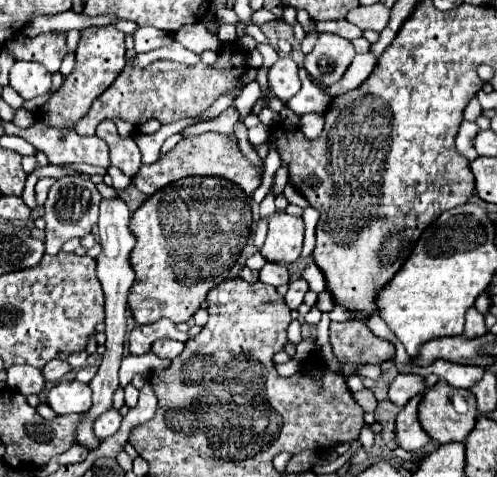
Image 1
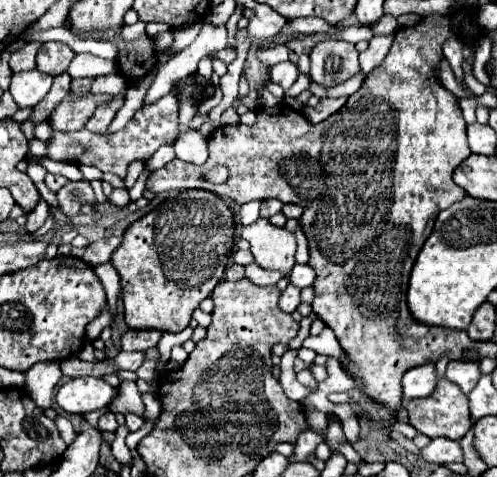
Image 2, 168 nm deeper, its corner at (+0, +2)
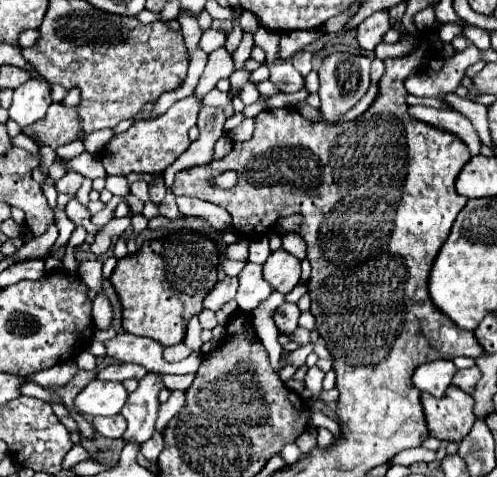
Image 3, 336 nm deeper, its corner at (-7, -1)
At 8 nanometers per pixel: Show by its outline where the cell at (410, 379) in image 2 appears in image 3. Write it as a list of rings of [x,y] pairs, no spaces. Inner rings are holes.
[[[436,360],[436,362],[426,362],[416,368],[412,382],[422,390],[430,392],[432,396],[440,398],[444,396],[446,388],[452,382],[452,376],[456,374],[456,366],[452,360]]]

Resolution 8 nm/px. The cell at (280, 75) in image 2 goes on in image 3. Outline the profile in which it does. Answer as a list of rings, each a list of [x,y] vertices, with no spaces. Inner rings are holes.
[[[290,62],[270,64],[270,80],[280,92],[298,92],[304,88],[304,78]]]

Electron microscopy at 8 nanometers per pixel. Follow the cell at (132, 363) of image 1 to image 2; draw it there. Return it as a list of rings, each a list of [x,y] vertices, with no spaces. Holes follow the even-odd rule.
[[[123,381],[119,387],[119,397],[111,403],[113,413],[125,413],[125,411],[135,411],[143,415],[143,403],[141,403],[141,393],[137,391],[135,381]]]

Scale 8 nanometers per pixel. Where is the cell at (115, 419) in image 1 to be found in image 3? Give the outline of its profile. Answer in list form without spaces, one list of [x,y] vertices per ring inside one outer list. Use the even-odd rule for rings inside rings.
[[[122,414],[108,416],[108,418],[96,416],[92,424],[94,424],[96,432],[100,432],[100,434],[106,436],[106,438],[122,438],[122,434],[124,434],[124,430],[126,430],[126,426],[128,426]]]

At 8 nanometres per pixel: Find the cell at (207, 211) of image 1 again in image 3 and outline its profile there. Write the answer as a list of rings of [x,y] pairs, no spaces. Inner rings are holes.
[[[190,232],[146,242],[136,256],[120,258],[110,282],[122,304],[124,330],[136,336],[148,336],[162,346],[182,342],[190,316],[202,312],[202,300],[218,280],[218,262],[216,242]]]

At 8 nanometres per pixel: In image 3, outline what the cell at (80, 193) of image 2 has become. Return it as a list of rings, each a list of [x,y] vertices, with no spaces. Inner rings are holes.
[[[68,170],[66,176],[56,182],[56,190],[58,190],[58,192],[64,192],[64,194],[74,194],[74,192],[80,188],[82,178],[84,178],[82,174],[78,174],[78,172],[74,172],[74,170]]]

